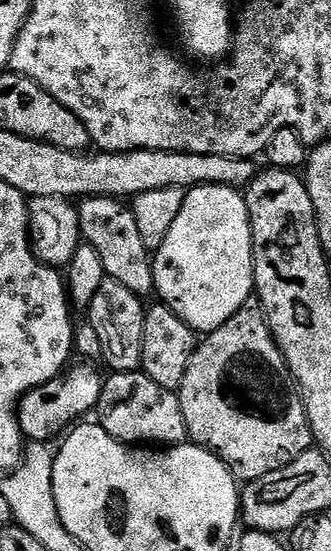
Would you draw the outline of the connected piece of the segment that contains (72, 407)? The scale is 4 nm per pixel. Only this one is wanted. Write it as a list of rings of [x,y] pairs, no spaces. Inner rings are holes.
[[[78,363],[72,369],[55,377],[53,381],[28,391],[18,401],[18,426],[27,442],[53,442],[53,437],[61,438],[71,426],[81,422],[85,413],[93,414],[97,410],[102,394],[103,374],[98,374],[94,370],[97,368],[90,363]]]

